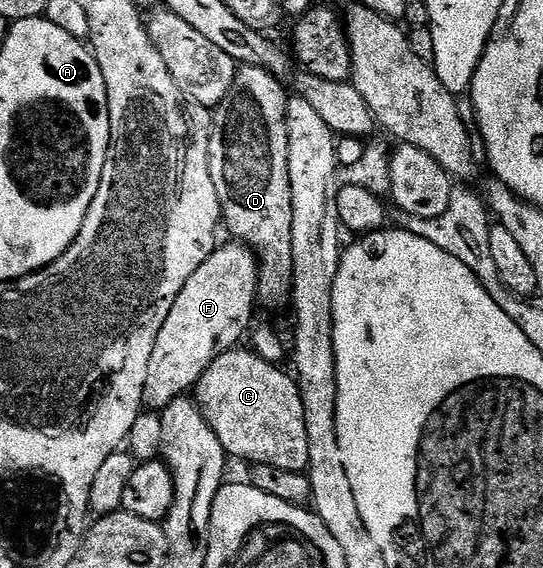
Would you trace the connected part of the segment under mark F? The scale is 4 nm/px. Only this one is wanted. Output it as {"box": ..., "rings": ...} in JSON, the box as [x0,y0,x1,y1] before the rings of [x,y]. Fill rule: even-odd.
{"box":[143,241,257,409],"rings":[[[240,241],[218,246],[191,273],[187,285],[175,297],[159,337],[155,337],[155,349],[151,349],[151,361],[147,364],[147,381],[143,403],[149,409],[163,409],[171,401],[192,392],[203,373],[224,351],[234,350],[237,343],[250,330],[253,307],[257,303],[257,259]]]}

